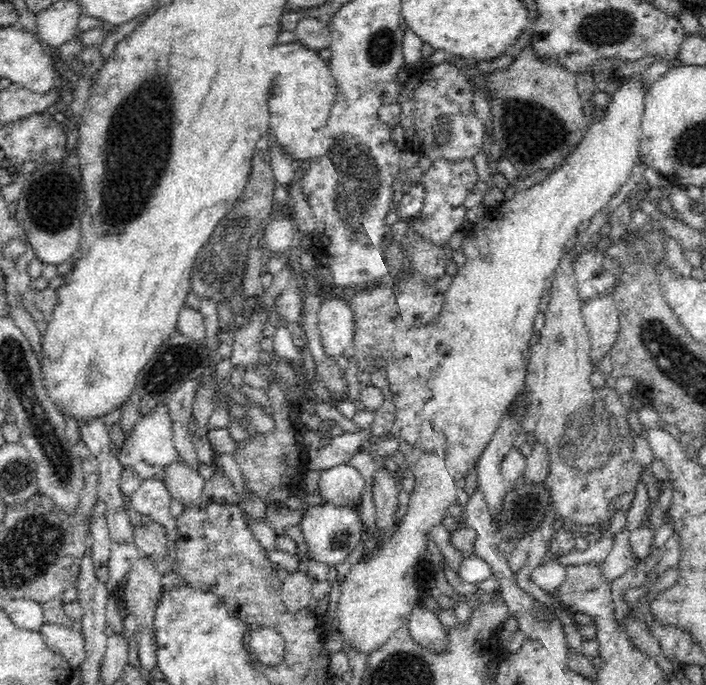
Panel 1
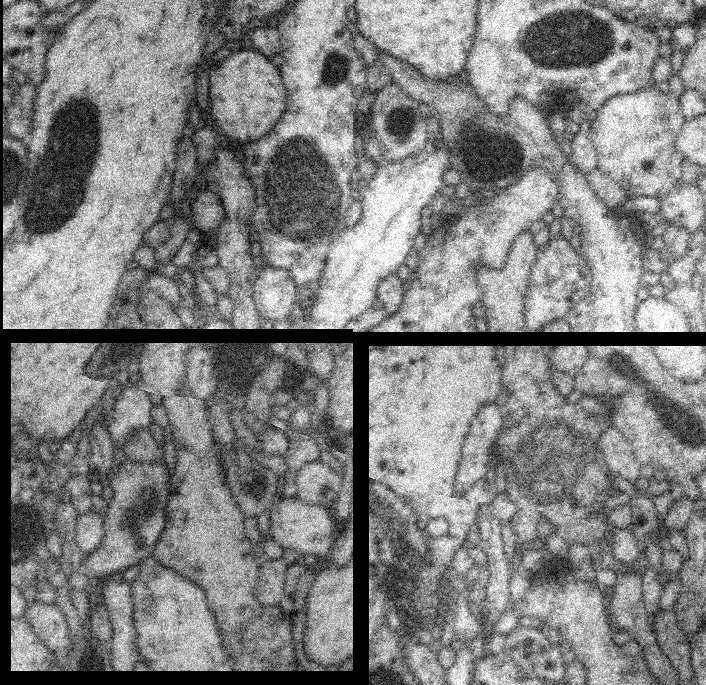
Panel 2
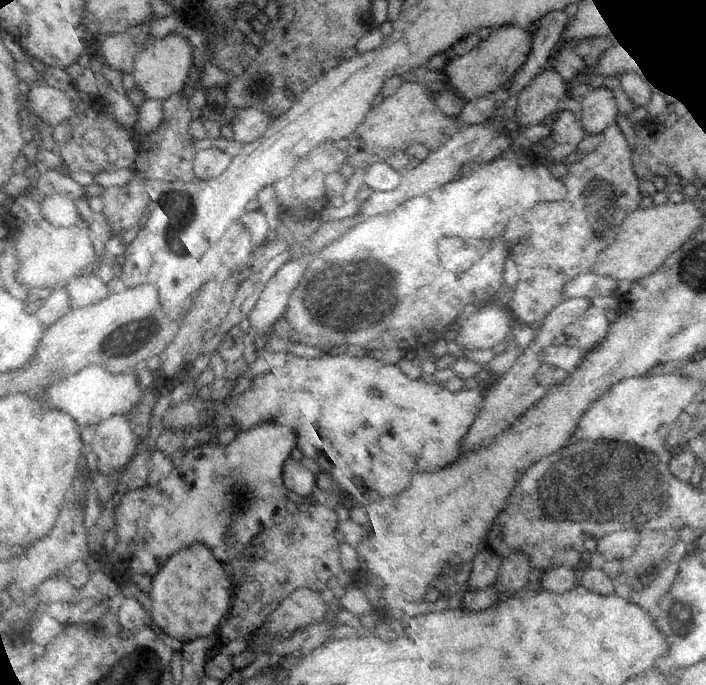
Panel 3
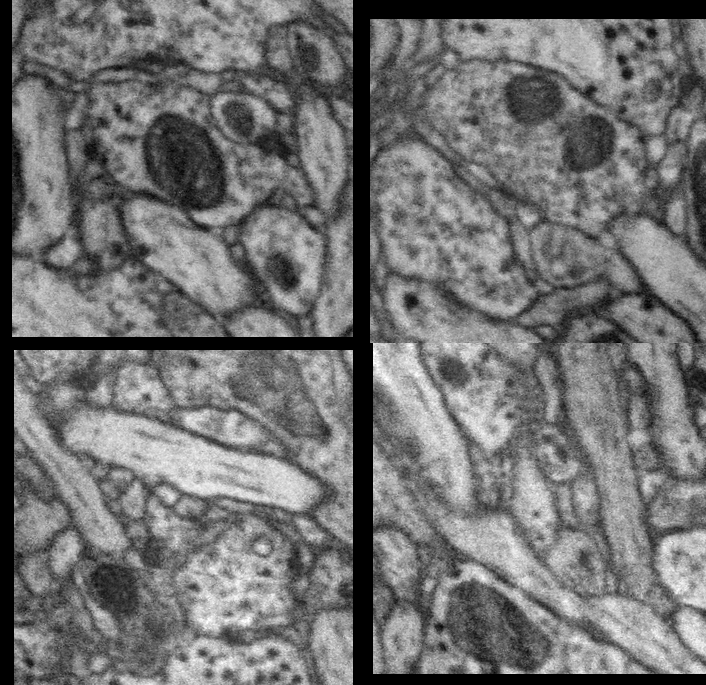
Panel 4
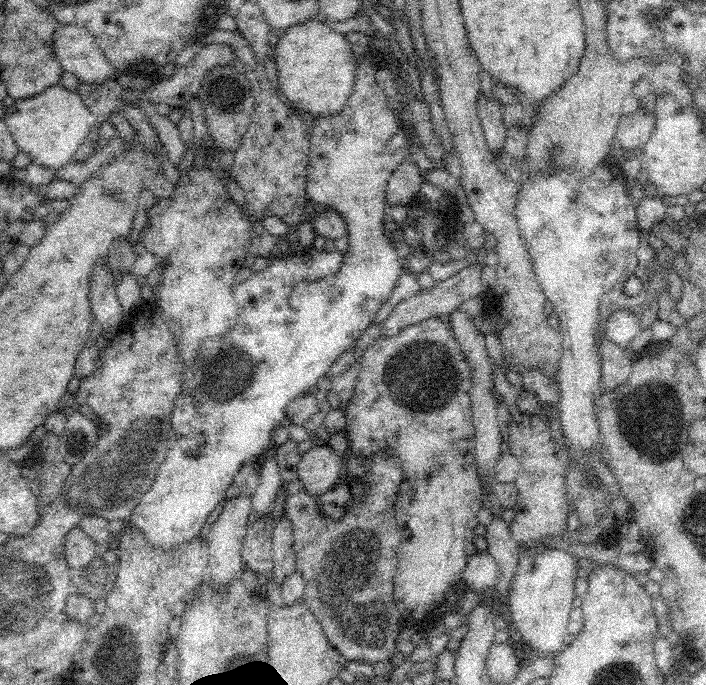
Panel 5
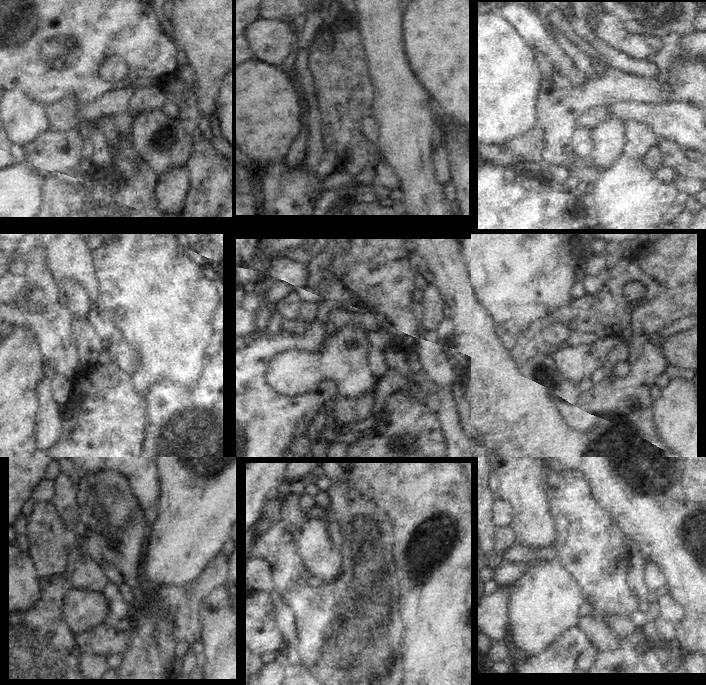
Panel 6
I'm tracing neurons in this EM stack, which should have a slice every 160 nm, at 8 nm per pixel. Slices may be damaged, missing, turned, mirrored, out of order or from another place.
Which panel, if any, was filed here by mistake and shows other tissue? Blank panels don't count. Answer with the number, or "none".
4

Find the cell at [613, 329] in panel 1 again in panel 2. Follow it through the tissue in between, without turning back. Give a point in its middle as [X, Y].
[569, 355]

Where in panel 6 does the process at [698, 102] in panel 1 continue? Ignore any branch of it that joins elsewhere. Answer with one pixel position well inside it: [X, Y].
[630, 201]

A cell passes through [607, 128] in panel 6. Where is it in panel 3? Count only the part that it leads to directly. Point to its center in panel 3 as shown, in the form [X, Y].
[85, 290]

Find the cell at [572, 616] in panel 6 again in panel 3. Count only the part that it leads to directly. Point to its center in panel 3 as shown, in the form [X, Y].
[480, 70]

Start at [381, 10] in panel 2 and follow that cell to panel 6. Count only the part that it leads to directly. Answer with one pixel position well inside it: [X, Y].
[484, 76]

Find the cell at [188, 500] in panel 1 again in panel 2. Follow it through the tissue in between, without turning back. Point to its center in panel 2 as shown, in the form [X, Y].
[141, 446]

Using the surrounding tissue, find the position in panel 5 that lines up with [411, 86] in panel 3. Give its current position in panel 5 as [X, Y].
[569, 547]

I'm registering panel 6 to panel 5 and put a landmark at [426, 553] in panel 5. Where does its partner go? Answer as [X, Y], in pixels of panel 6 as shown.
[430, 612]

